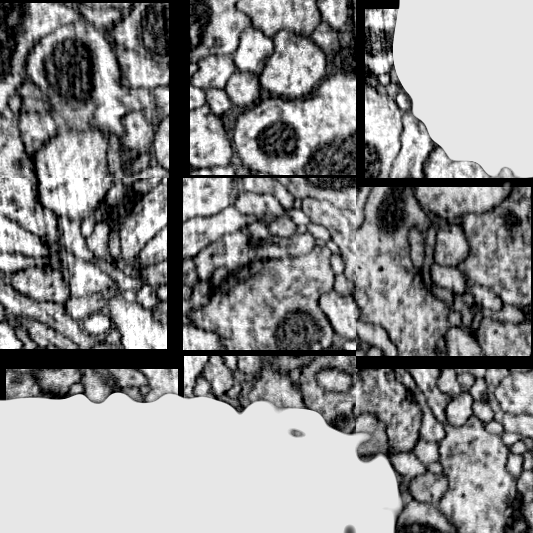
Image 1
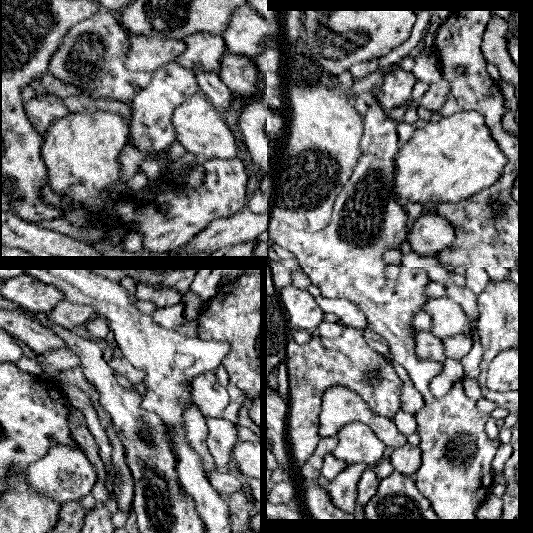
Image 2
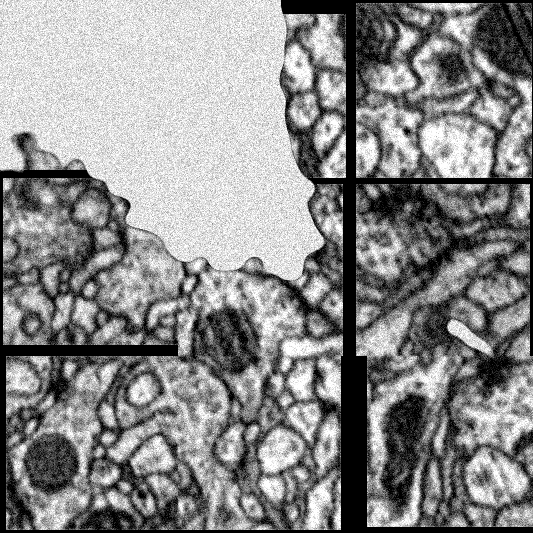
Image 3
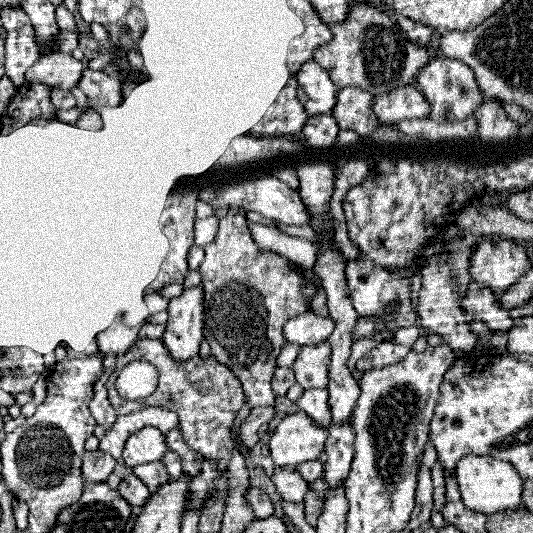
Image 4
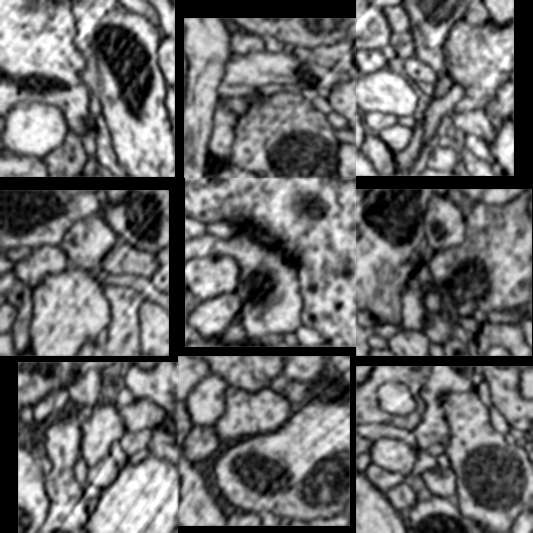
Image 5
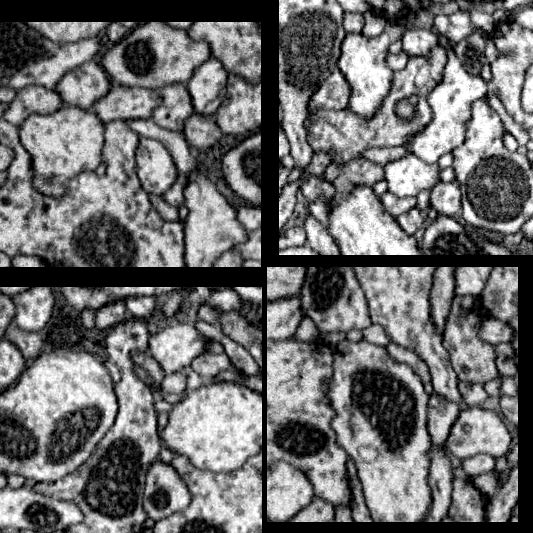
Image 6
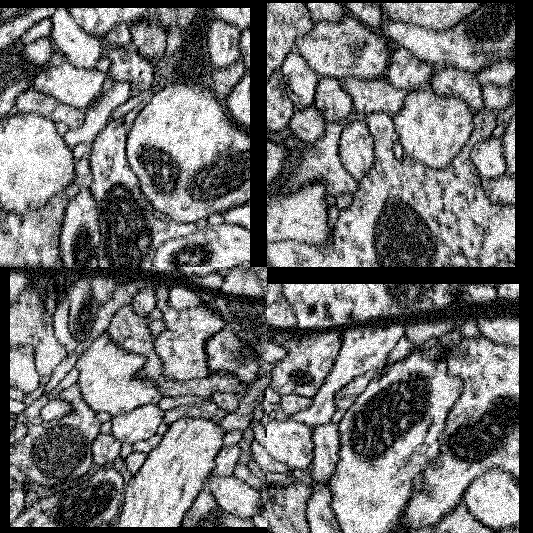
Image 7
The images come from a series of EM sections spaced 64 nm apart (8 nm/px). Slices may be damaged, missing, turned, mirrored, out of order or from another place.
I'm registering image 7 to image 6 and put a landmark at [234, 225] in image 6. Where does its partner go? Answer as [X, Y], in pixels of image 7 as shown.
[280, 216]

